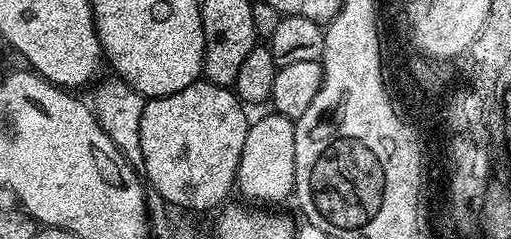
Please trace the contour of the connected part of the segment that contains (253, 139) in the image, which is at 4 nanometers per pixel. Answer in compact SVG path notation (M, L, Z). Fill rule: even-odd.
M277 113L262 115L258 120L251 122L246 128L244 137L244 153L240 153L240 165L236 180L237 194L242 194L243 200L254 205L278 205L286 198L294 195L294 170L296 169L296 133L294 132L295 120Z

